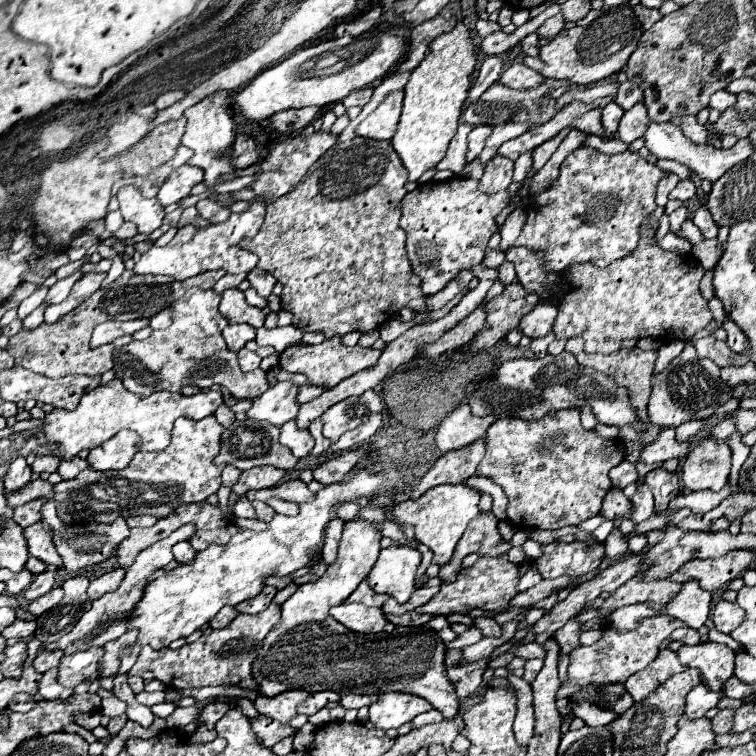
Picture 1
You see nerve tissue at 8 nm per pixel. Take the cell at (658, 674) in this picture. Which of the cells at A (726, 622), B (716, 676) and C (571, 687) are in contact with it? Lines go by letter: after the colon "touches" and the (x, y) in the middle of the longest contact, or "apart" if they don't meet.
A: apart
B: touches (679, 661)
C: touches (643, 668)

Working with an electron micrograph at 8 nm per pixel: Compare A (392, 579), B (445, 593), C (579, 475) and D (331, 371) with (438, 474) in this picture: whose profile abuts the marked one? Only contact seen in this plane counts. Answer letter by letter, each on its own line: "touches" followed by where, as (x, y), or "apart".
A: apart
B: apart
C: touches (482, 457)
D: apart

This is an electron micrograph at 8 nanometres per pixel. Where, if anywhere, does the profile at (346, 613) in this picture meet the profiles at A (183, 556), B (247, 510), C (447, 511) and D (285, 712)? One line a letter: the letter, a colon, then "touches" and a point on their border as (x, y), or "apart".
A: apart
B: apart
C: apart
D: apart

